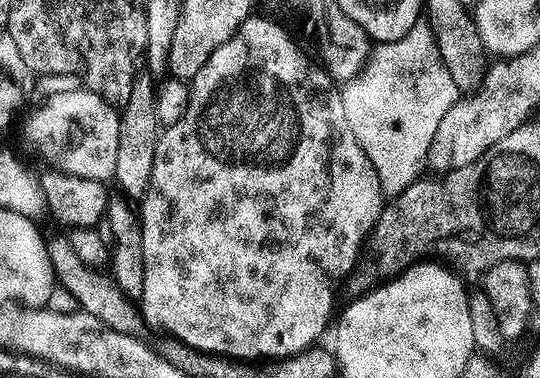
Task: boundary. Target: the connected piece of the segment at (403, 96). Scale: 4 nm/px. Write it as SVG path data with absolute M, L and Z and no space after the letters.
M427 22L415 23L398 41L379 44L368 66L343 87L344 112L358 145L378 173L385 196L400 195L425 174L434 133L458 98Z

